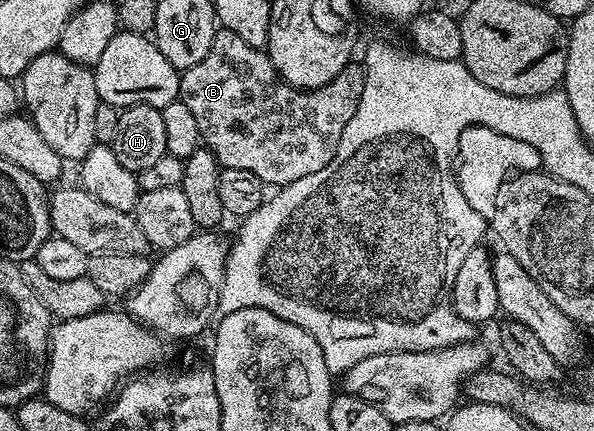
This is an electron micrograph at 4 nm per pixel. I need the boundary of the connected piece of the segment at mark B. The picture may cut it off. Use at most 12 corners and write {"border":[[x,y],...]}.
{"border":[[218,28],[181,73],[204,148],[280,187],[331,163],[365,69],[292,89]]}

